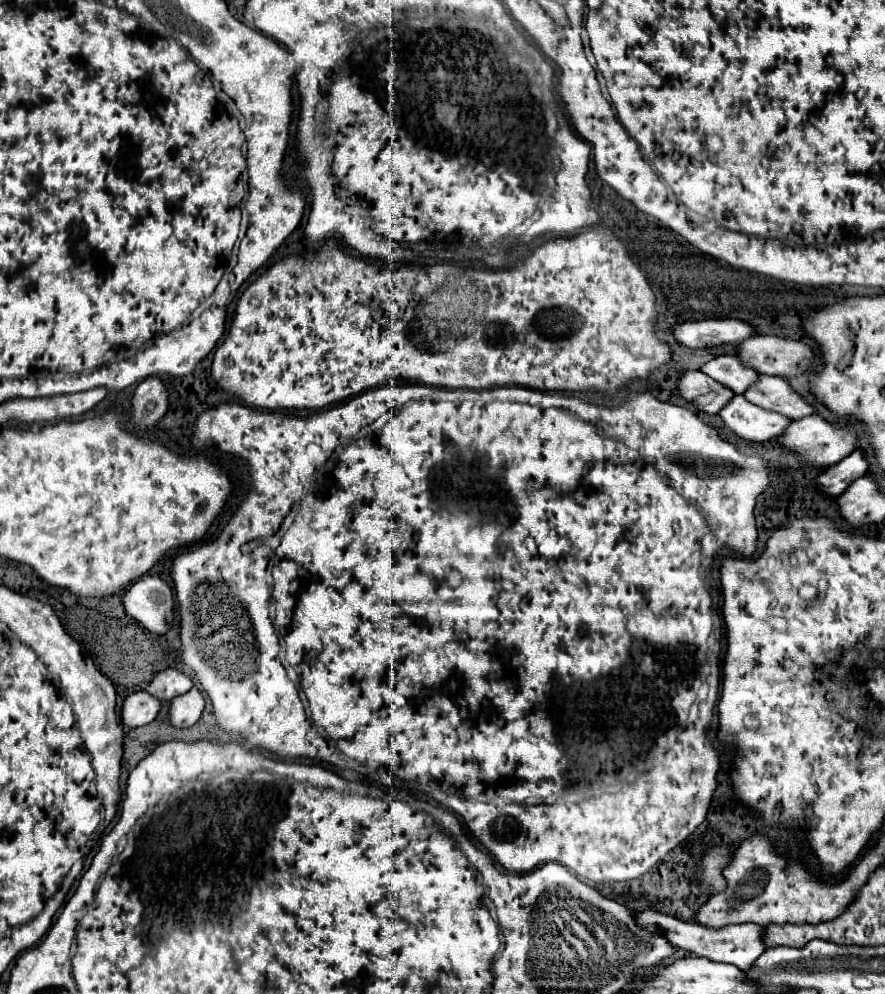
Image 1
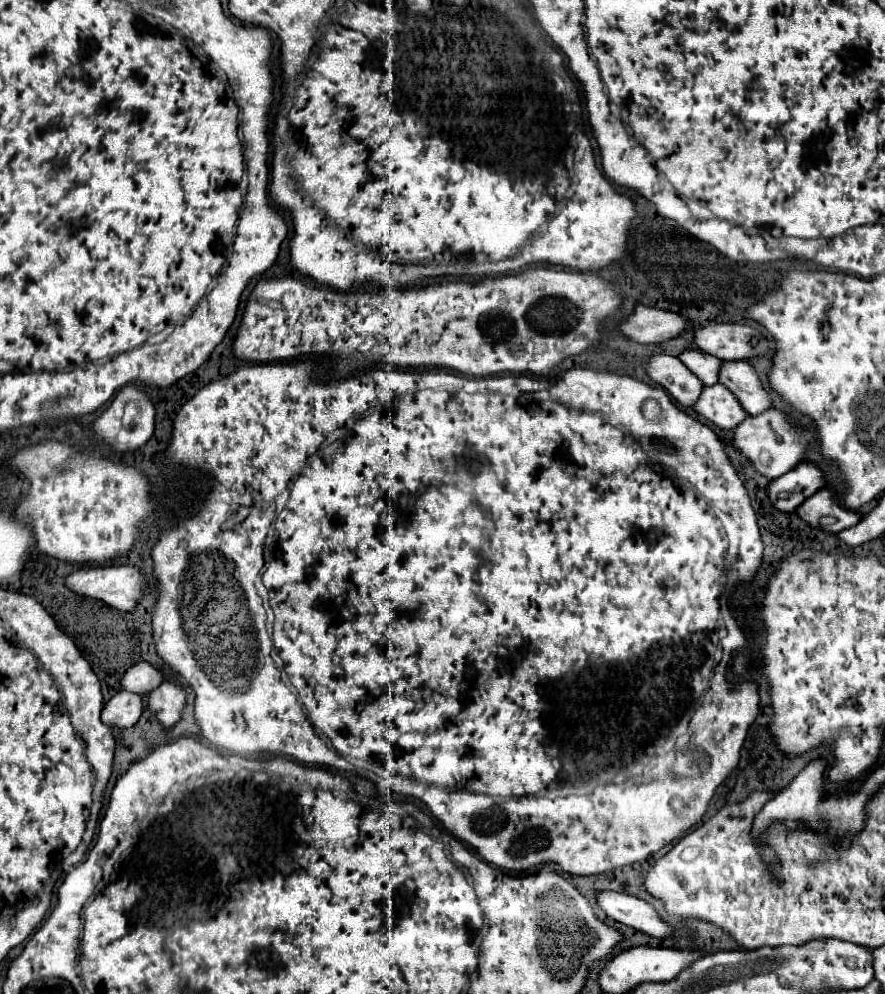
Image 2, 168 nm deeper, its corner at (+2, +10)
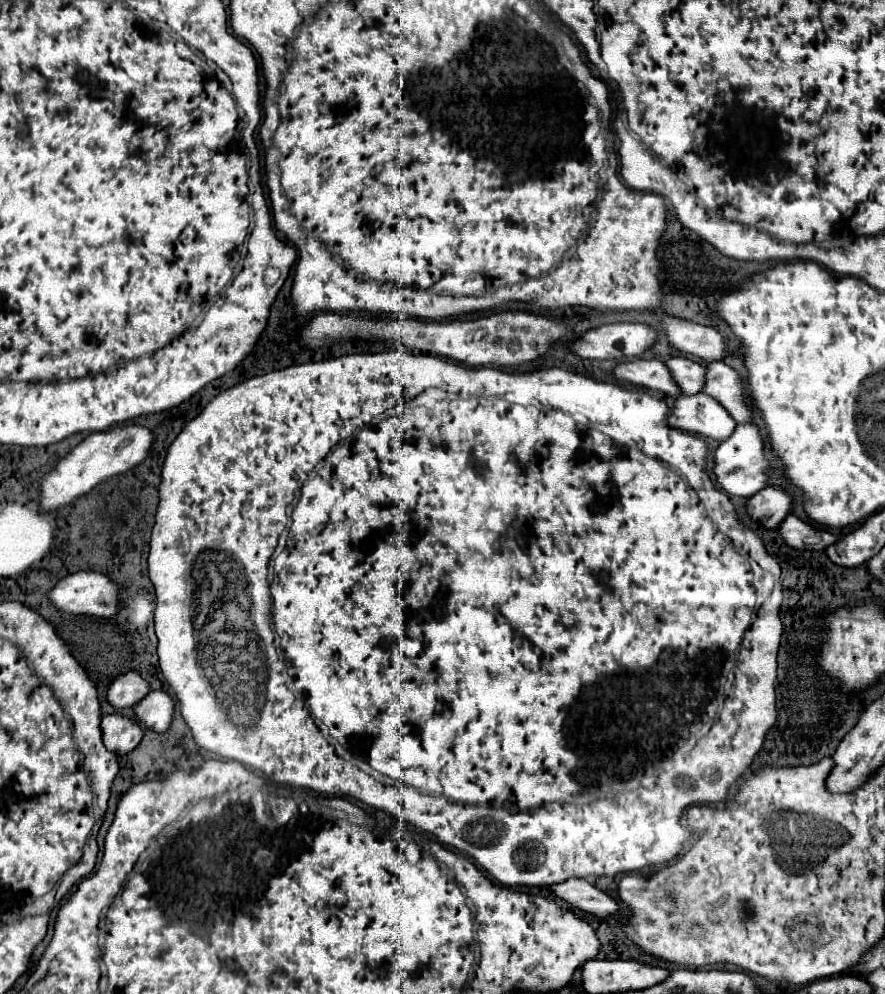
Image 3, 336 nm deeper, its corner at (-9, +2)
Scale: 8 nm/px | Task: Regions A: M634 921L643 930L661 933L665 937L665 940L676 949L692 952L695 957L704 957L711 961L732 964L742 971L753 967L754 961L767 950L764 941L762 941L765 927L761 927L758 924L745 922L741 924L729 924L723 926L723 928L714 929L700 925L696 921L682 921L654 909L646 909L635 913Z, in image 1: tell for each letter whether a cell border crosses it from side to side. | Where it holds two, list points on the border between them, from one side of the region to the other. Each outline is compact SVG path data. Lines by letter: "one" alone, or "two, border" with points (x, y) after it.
A: one

